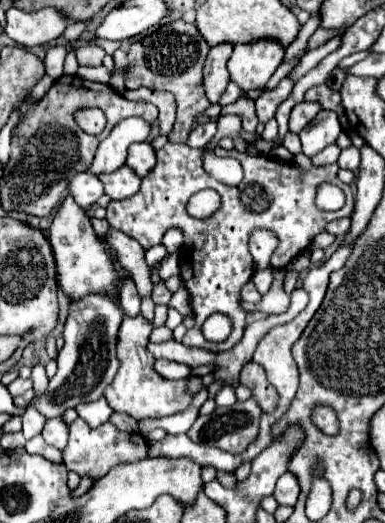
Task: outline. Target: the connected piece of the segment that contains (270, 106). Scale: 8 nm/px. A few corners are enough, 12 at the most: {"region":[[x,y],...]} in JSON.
{"region":[[284,78],[278,88],[256,100],[260,122],[274,118],[280,102],[288,98],[292,82]]}

